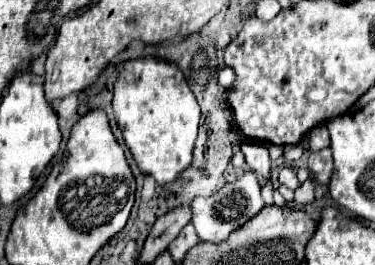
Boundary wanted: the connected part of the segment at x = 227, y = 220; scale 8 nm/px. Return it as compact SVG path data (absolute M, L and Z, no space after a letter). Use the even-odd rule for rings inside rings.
M245 172L241 178L237 178L235 182L227 182L221 190L217 190L213 196L207 198L193 198L189 202L191 208L191 224L195 226L197 236L201 238L201 242L213 242L219 244L221 240L225 240L235 228L243 226L247 220L251 220L261 208L265 206L263 196L261 196L261 184L259 184L259 176L253 172Z

